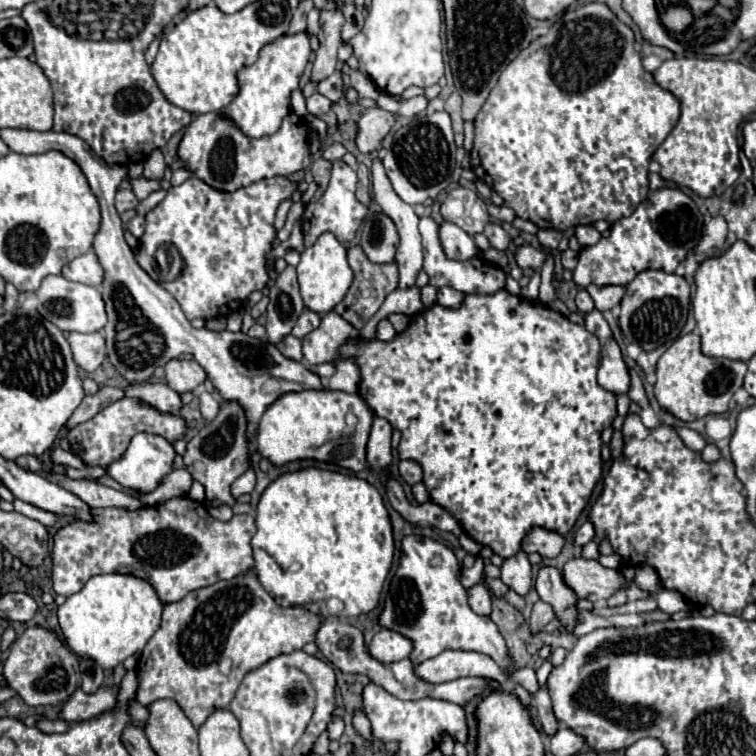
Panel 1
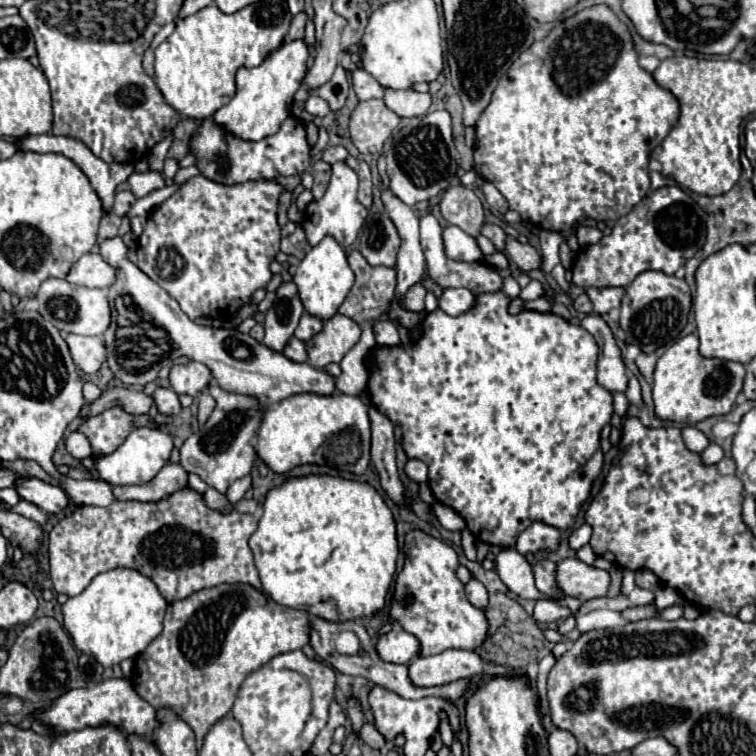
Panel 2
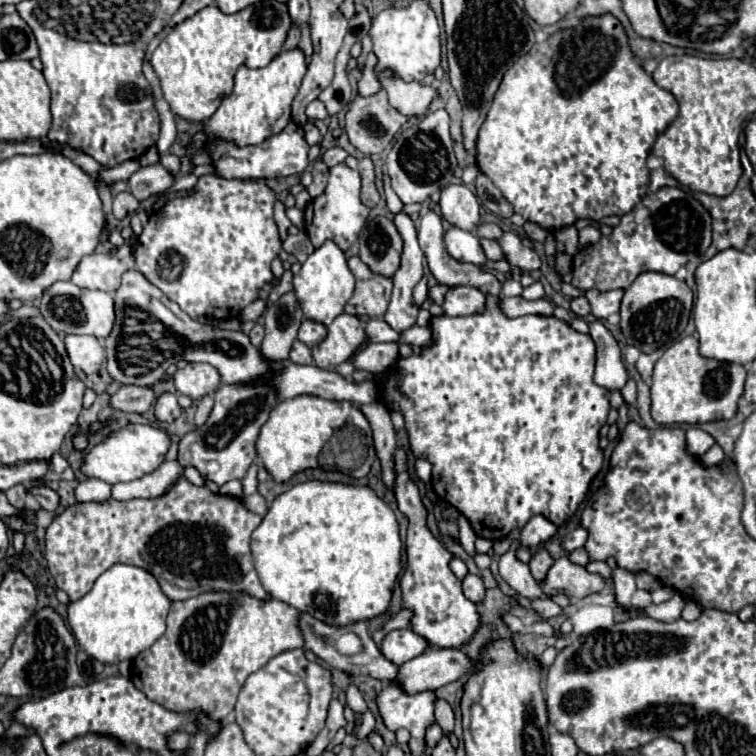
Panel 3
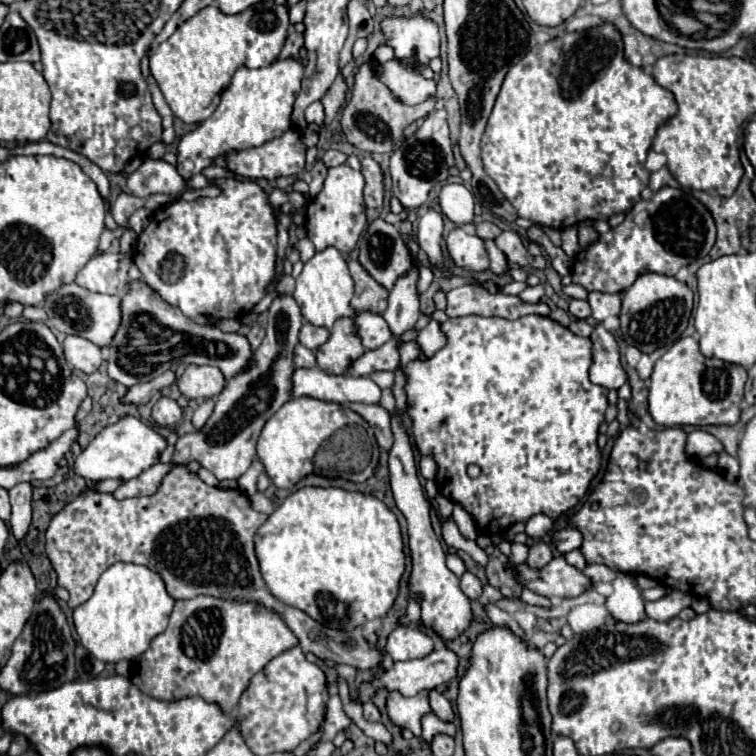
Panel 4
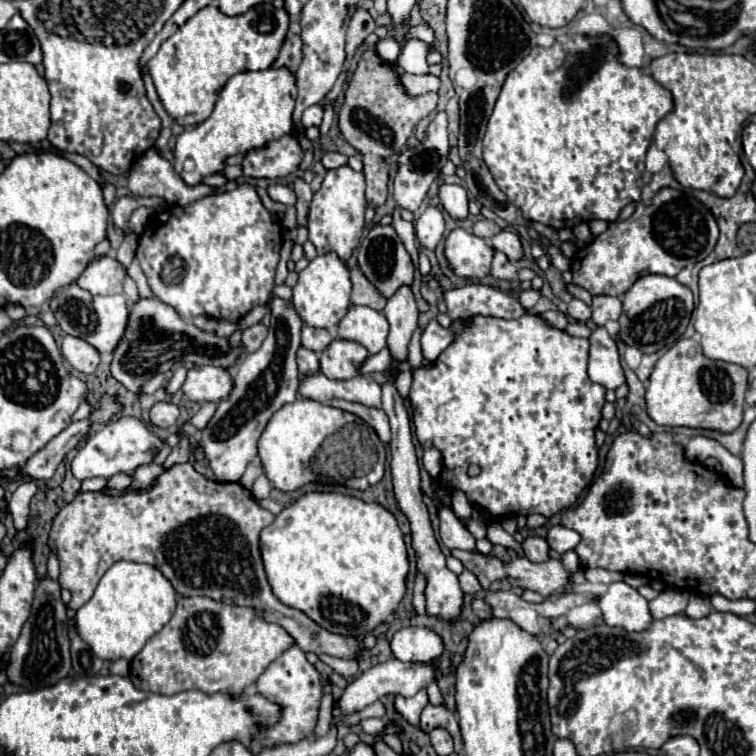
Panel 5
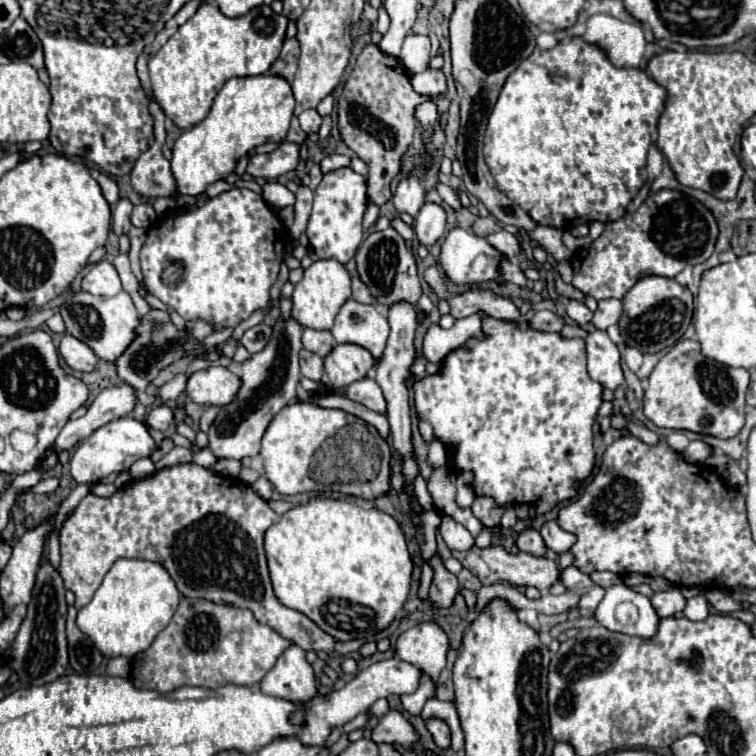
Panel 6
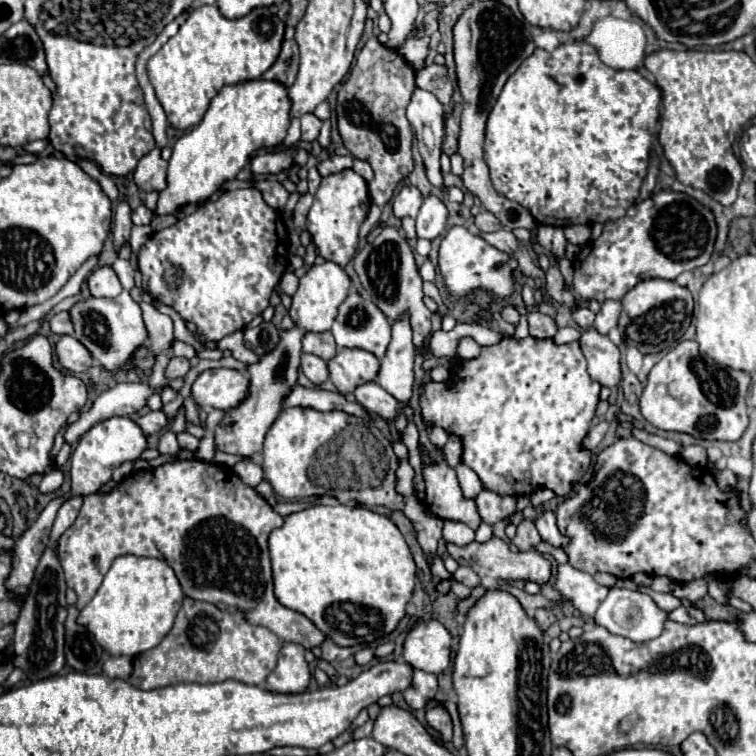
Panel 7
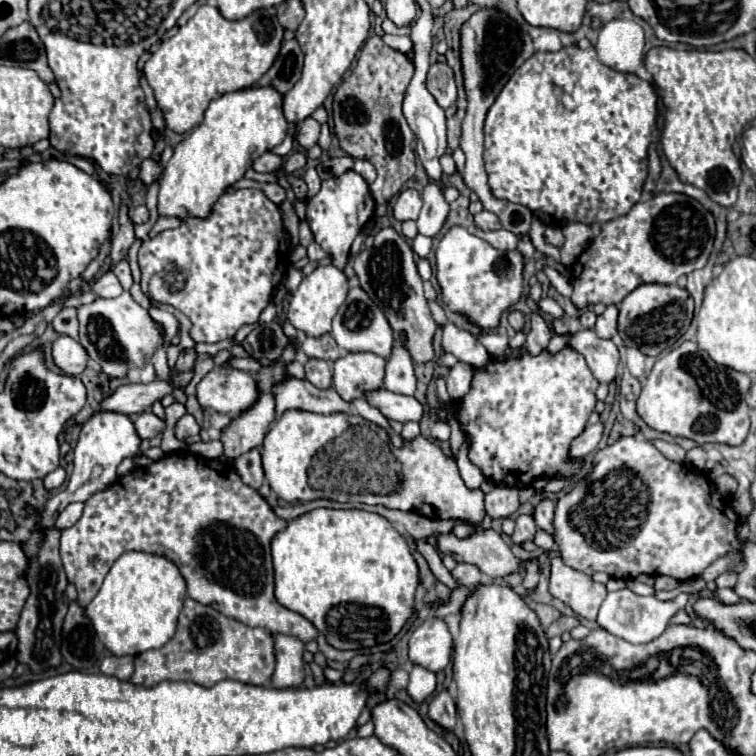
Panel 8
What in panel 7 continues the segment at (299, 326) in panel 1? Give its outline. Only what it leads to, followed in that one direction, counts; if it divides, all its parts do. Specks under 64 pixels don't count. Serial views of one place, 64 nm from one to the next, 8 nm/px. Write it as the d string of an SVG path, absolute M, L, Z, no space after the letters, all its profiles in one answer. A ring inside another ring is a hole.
M308 332L304 338L302 338L302 352L308 352L308 354L314 354L314 356L320 356L322 360L332 360L338 352L338 346L332 338L330 332L320 332L320 334L314 334L314 332Z

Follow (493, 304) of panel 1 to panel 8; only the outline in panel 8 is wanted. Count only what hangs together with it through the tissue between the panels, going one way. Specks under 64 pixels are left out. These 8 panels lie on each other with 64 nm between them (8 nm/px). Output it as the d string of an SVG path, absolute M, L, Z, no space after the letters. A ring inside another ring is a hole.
M562 348L556 356L548 354L548 350L538 356L530 356L522 350L520 360L492 360L486 368L474 372L470 392L458 402L458 420L470 438L470 460L488 480L518 488L530 486L534 478L546 474L570 478L578 470L580 462L568 462L568 448L584 430L586 420L596 406L596 388L598 382L584 356L572 348Z

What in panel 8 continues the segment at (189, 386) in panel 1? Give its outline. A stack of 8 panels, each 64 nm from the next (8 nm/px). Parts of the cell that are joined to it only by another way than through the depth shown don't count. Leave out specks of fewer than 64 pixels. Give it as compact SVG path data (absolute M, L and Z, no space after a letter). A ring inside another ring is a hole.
M230 366L214 368L196 390L198 402L202 408L210 408L222 414L236 418L260 398L260 390L256 390L256 376L250 372L242 372Z

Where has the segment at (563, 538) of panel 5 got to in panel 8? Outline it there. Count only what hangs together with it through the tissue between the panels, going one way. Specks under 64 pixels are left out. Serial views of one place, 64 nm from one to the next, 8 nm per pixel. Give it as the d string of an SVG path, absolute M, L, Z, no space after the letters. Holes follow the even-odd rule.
M542 498L534 508L536 526L552 534L552 516L554 516L554 502L550 498Z

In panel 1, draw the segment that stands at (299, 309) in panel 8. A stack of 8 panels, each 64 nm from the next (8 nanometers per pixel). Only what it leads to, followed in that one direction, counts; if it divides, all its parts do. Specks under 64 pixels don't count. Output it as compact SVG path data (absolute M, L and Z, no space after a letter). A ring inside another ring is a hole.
M328 232L322 234L314 246L302 252L296 272L298 272L298 284L300 284L304 306L318 314L332 312L334 306L342 302L344 294L348 292L348 286L352 284L352 270L346 260L346 248Z

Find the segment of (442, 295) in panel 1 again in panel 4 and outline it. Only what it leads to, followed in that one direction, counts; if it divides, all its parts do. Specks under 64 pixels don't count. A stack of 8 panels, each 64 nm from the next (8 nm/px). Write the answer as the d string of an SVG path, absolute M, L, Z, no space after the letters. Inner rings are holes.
M466 284L462 288L454 288L446 294L448 306L446 314L450 318L458 316L500 316L508 320L522 318L526 314L538 314L538 304L524 304L518 296L508 296L504 292L492 294L480 284Z

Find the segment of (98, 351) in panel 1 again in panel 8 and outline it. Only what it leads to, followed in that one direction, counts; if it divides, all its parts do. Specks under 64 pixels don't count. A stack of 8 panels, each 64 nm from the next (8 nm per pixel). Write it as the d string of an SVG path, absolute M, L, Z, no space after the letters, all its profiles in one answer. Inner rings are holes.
M60 336L52 344L52 360L54 360L54 364L64 374L76 376L76 374L80 374L86 368L88 354L82 348L82 344L78 344L76 340L72 340L70 336Z

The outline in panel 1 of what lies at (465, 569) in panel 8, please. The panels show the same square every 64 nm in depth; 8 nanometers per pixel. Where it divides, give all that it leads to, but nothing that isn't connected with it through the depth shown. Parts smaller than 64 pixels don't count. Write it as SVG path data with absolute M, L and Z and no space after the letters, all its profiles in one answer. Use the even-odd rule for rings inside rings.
M474 584L472 588L468 588L468 604L476 614L488 616L490 614L490 594L482 584Z

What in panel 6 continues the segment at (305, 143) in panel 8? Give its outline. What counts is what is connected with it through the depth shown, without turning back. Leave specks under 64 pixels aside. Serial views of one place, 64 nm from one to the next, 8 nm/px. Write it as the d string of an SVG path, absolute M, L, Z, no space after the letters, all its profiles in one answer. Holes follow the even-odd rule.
M304 110L298 118L300 118L300 126L306 134L316 134L320 124L322 124L322 118L316 110Z

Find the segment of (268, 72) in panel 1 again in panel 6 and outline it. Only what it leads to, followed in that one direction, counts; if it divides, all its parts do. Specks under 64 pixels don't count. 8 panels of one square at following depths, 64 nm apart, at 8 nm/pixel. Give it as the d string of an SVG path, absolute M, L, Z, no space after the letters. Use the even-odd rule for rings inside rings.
M260 74L248 78L232 78L216 94L210 114L190 130L186 130L174 144L172 150L172 174L176 182L176 194L168 198L156 198L154 210L164 216L168 210L176 208L178 194L200 196L212 182L230 176L250 150L266 144L284 140L290 118L294 112L294 96L290 84L280 76Z

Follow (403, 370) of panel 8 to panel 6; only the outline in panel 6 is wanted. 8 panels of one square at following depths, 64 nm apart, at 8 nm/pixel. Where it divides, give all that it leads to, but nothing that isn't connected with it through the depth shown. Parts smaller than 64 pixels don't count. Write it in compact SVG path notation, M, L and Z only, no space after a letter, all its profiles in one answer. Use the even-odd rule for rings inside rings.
M400 302L388 310L390 336L386 350L376 366L376 384L382 388L388 402L388 422L394 438L394 450L404 454L404 474L408 478L408 490L412 492L412 480L418 472L416 462L412 460L412 440L410 440L410 406L408 406L408 386L406 380L412 376L410 366L414 364L414 332L416 332L416 310L414 306Z

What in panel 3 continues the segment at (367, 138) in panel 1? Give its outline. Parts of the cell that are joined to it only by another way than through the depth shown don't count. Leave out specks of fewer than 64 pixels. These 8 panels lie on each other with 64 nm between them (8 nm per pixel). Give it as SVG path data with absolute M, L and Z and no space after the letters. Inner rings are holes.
M384 90L364 98L360 94L356 94L356 98L352 100L348 112L346 112L346 134L350 138L350 142L364 154L372 154L372 152L382 152L390 140L396 136L396 132L410 120L412 116L400 114L400 110L396 110L390 102L388 102L388 94L384 94Z

